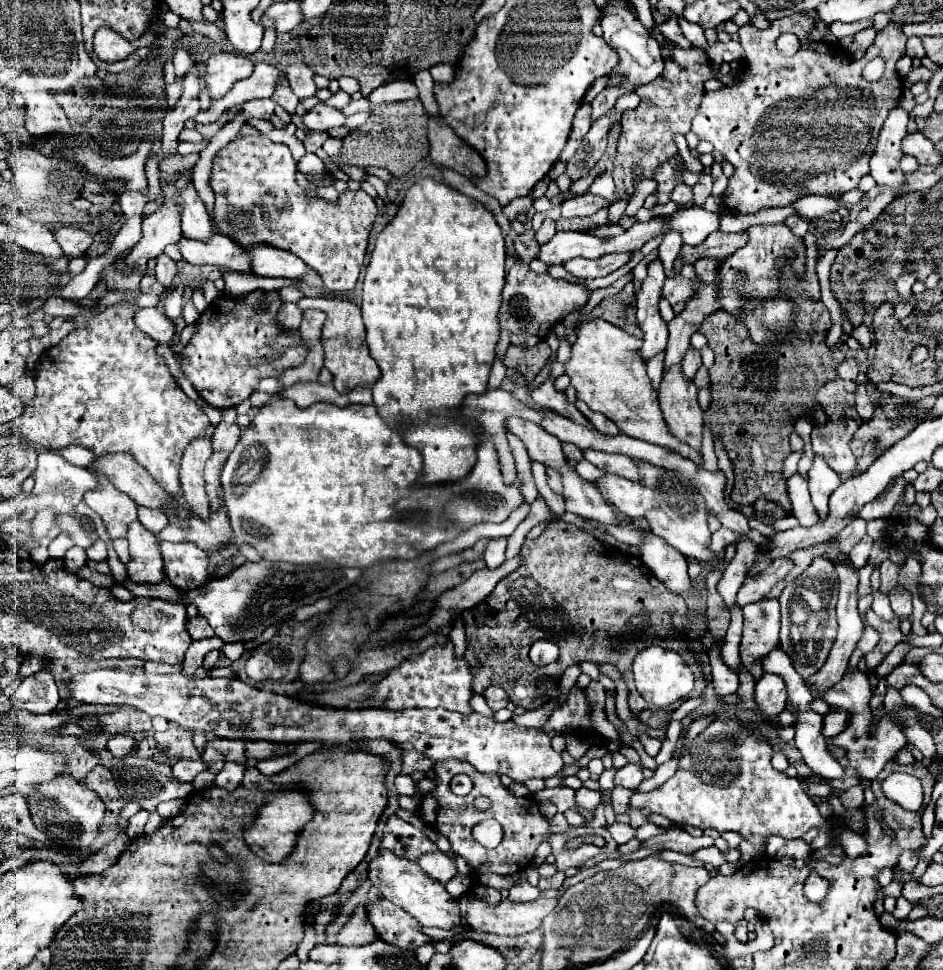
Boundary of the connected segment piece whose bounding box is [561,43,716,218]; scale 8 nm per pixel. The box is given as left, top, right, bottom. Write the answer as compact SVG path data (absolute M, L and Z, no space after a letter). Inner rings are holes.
M659 43L659 45L661 53L664 55L662 75L658 75L658 79L654 79L646 85L638 85L636 95L640 97L640 105L634 111L622 113L622 121L620 121L622 133L618 139L618 155L614 159L614 169L612 169L612 177L614 177L614 185L616 185L614 199L596 197L590 193L568 199L561 204L561 217L588 217L588 215L596 213L598 209L612 205L614 201L620 201L620 199L628 201L634 193L634 179L636 179L634 167L644 167L644 177L652 179L654 177L652 171L658 169L664 161L668 161L670 157L674 157L678 153L674 135L676 133L686 135L690 131L690 123L692 123L692 119L702 103L702 97L704 97L702 83L708 79L714 79L716 73L712 71L710 57L700 47L680 49L678 46L664 43Z

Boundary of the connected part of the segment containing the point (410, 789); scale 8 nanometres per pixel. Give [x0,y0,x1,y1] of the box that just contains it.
[396,775,416,795]

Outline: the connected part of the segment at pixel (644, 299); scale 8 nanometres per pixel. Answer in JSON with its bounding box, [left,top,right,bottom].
[636,261,668,361]

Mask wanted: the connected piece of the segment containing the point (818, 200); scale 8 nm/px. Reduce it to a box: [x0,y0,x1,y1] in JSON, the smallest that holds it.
[794,197,840,219]

